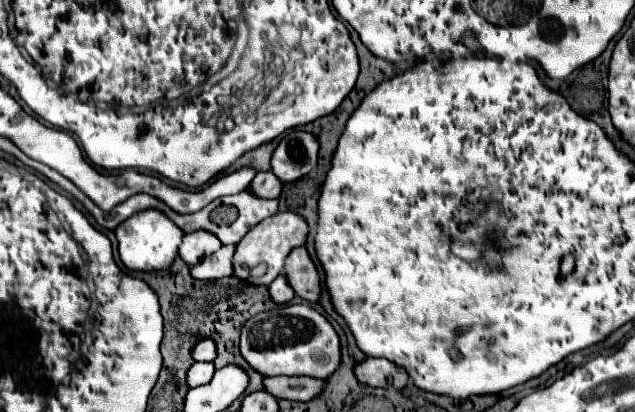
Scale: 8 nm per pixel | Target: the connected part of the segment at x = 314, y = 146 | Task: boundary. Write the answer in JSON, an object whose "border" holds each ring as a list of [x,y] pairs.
{"border":[[[291,131],[287,133],[271,159],[273,173],[283,181],[295,181],[307,175],[313,167],[317,167],[319,159],[319,139],[309,131]]]}

